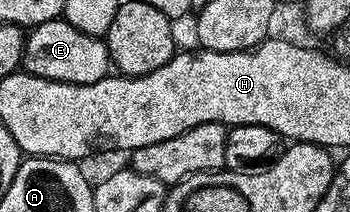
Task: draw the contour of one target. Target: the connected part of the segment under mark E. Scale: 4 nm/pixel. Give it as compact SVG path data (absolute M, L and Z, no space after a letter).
M64 17L55 20L47 20L43 24L32 27L25 36L25 56L23 59L24 73L43 76L47 80L59 80L71 84L95 84L95 80L103 80L110 77L111 63L109 49L105 46L104 37L79 32L71 23L66 22Z

